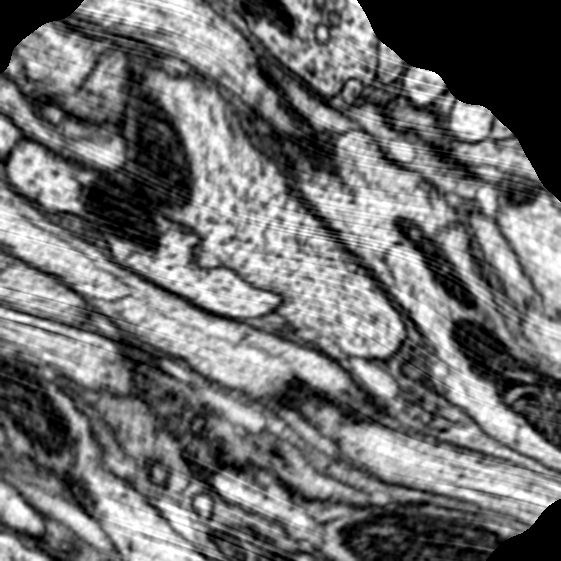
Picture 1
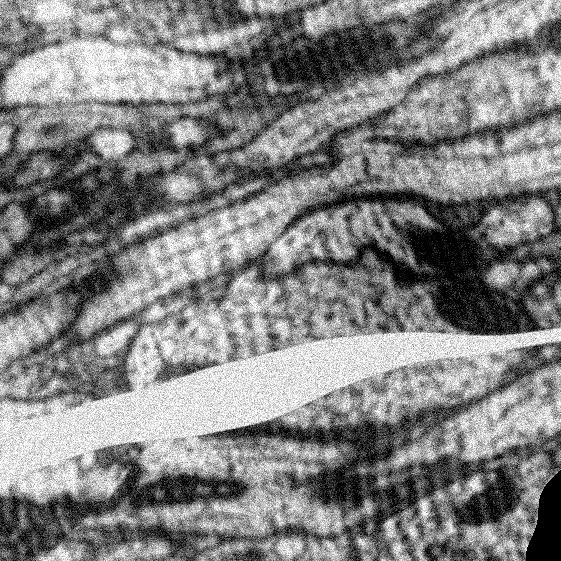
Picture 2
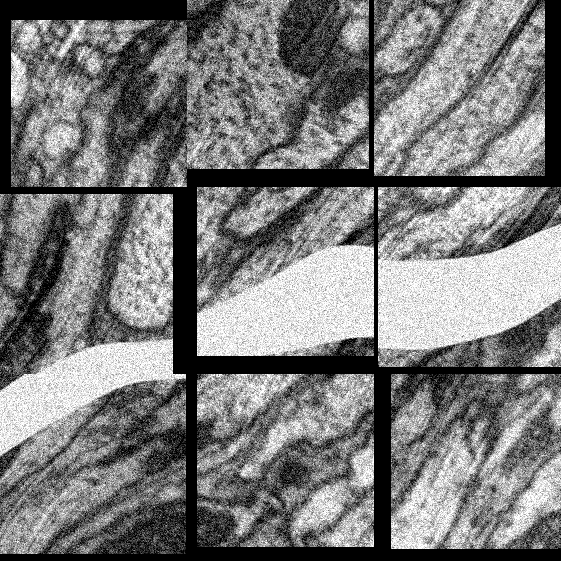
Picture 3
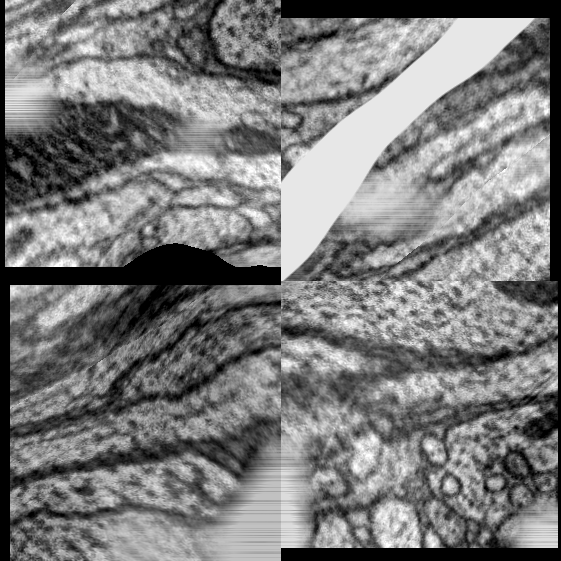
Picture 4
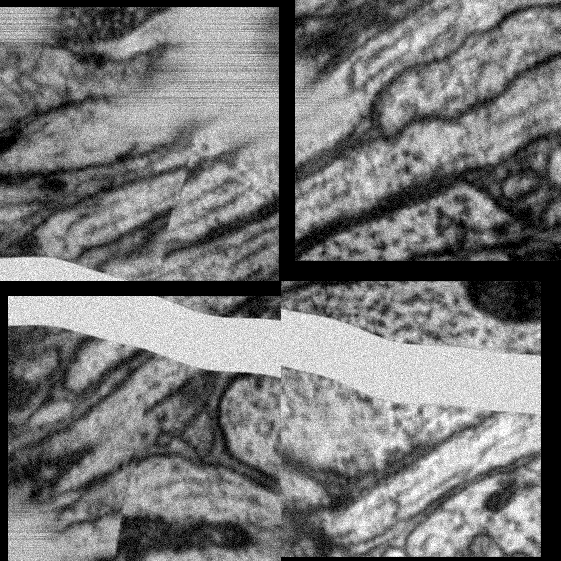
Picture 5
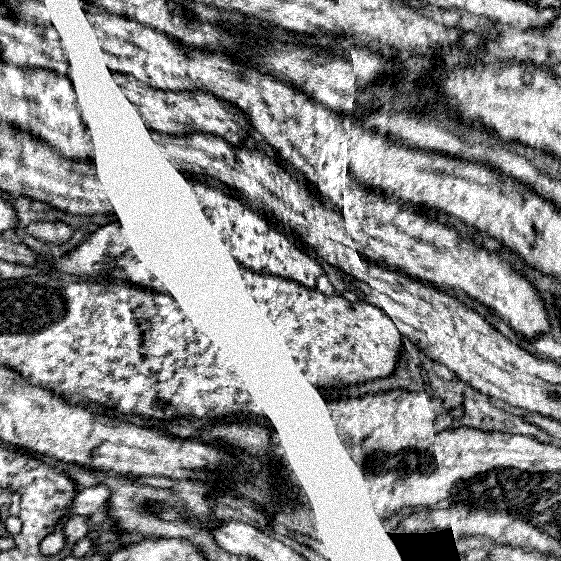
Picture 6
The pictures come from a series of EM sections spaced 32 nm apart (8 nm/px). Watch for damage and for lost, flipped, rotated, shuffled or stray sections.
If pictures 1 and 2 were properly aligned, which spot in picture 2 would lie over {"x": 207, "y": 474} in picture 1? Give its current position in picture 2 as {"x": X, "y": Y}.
{"x": 134, "y": 167}

